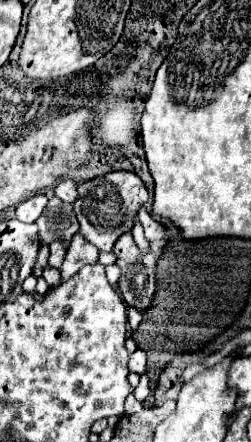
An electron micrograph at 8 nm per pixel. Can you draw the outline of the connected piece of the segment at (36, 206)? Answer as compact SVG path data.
M35 194L31 198L27 198L25 202L21 202L17 206L17 218L21 222L35 222L39 218L39 214L43 212L43 208L47 206L47 196L45 194Z

